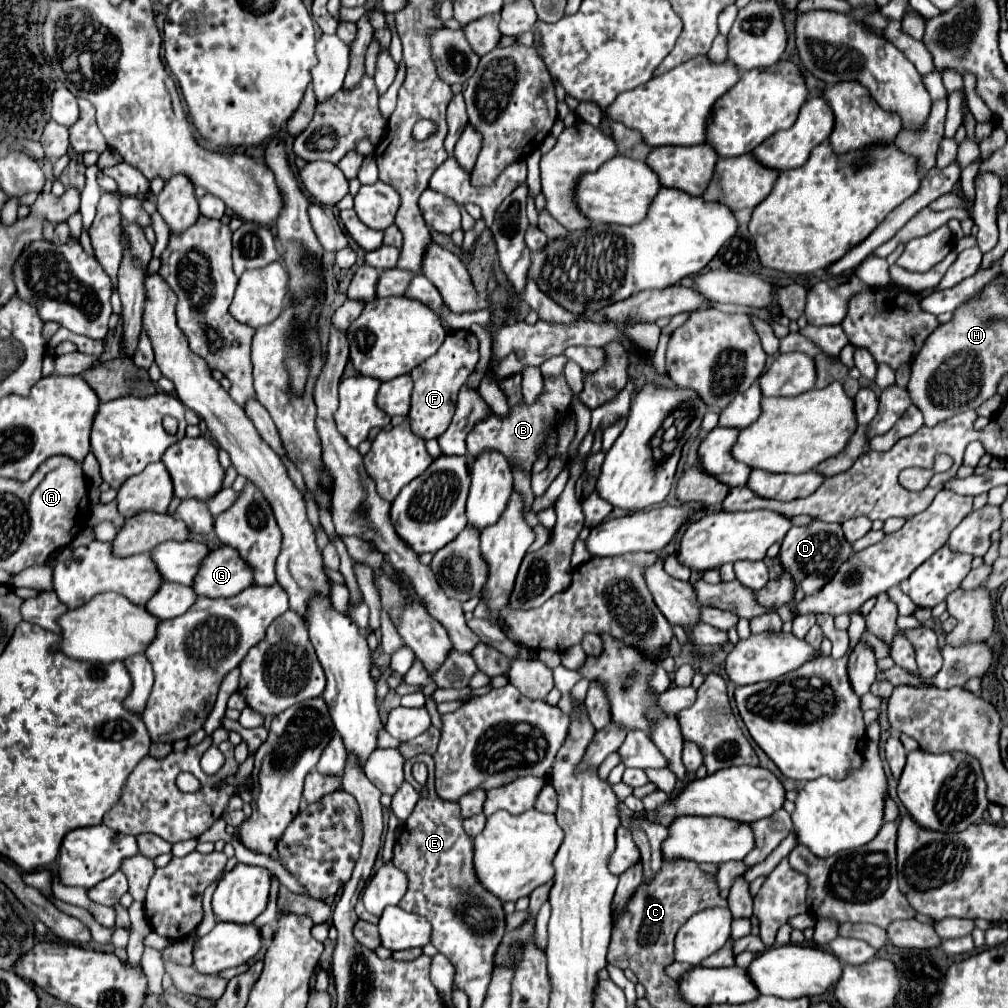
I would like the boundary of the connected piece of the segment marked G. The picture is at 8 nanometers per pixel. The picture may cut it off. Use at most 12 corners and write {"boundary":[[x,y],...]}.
{"boundary":[[231,546],[211,550],[193,582],[199,596],[229,598],[253,584]]}

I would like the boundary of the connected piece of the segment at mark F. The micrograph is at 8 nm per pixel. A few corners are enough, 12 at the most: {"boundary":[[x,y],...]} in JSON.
{"boundary":[[469,330],[411,372],[409,424],[429,440],[441,436],[461,386],[479,360]]}

